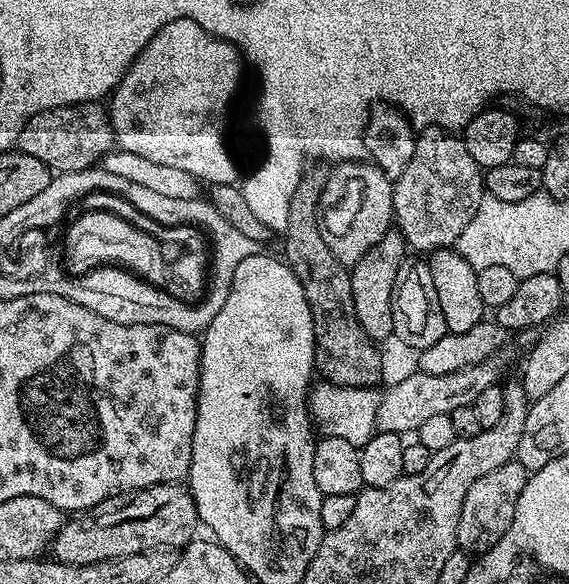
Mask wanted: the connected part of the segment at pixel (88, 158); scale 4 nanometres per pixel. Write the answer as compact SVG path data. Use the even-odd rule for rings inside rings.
M99 102L75 103L73 107L55 107L46 109L42 113L34 113L34 117L30 117L30 121L26 121L26 125L22 125L22 133L18 133L16 147L30 157L38 157L38 161L42 161L54 173L81 171L87 167L95 167L114 147L112 124L107 110L100 106Z

